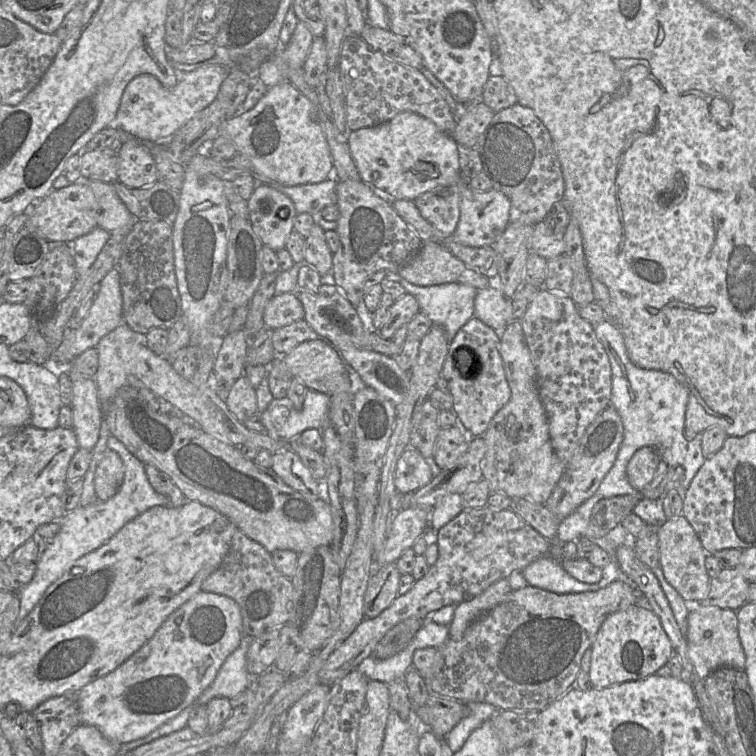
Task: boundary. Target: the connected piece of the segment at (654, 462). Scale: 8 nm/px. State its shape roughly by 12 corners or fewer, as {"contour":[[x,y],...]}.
{"contour":[[649,446],[638,449],[626,473],[639,492],[651,483],[660,457]]}

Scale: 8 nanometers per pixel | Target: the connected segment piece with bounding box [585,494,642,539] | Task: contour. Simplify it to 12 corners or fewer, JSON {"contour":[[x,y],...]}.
{"contour":[[642,494],[601,499],[585,537],[605,536],[631,512]]}

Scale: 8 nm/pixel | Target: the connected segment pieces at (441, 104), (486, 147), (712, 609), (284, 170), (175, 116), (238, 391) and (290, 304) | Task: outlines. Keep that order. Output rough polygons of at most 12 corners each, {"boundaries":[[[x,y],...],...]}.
{"boundaries":[[[349,33],[338,67],[350,131],[411,111],[456,116],[419,69]],[[528,105],[496,112],[477,149],[510,201],[535,225],[564,202],[554,139]],[[690,606],[685,638],[696,675],[744,671],[736,611]],[[289,80],[219,135],[282,185],[333,163],[311,102]],[[228,69],[179,73],[167,89],[141,74],[113,125],[141,142],[168,139],[218,96]],[[244,374],[225,403],[241,423],[257,412],[255,388]],[[294,292],[276,294],[264,310],[266,328],[304,319]]]}

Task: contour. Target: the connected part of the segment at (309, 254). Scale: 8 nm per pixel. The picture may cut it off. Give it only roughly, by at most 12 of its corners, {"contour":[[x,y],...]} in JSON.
{"contour":[[319,224],[305,238],[304,261],[330,280],[333,253]]}

